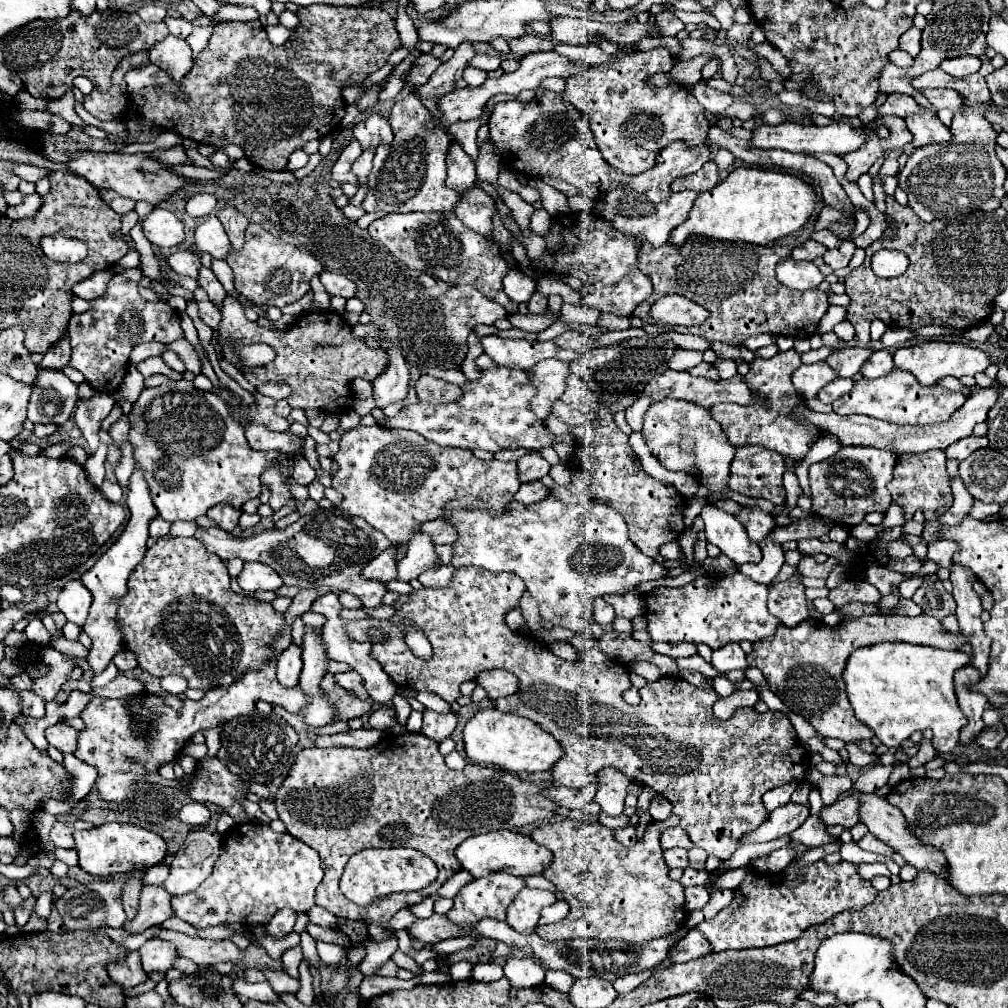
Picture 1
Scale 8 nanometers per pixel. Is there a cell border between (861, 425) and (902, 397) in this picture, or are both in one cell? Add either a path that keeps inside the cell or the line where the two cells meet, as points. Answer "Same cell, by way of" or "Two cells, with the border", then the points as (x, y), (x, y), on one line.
Two cells, with the border (833, 411), (841, 416), (872, 416), (900, 427), (904, 425), (923, 427), (924, 425), (943, 423), (949, 420), (963, 406), (966, 398)

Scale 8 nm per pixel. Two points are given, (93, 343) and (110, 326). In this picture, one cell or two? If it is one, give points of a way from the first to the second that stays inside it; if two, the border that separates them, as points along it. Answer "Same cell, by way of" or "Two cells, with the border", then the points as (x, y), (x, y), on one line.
Same cell, by way of (102, 337)

